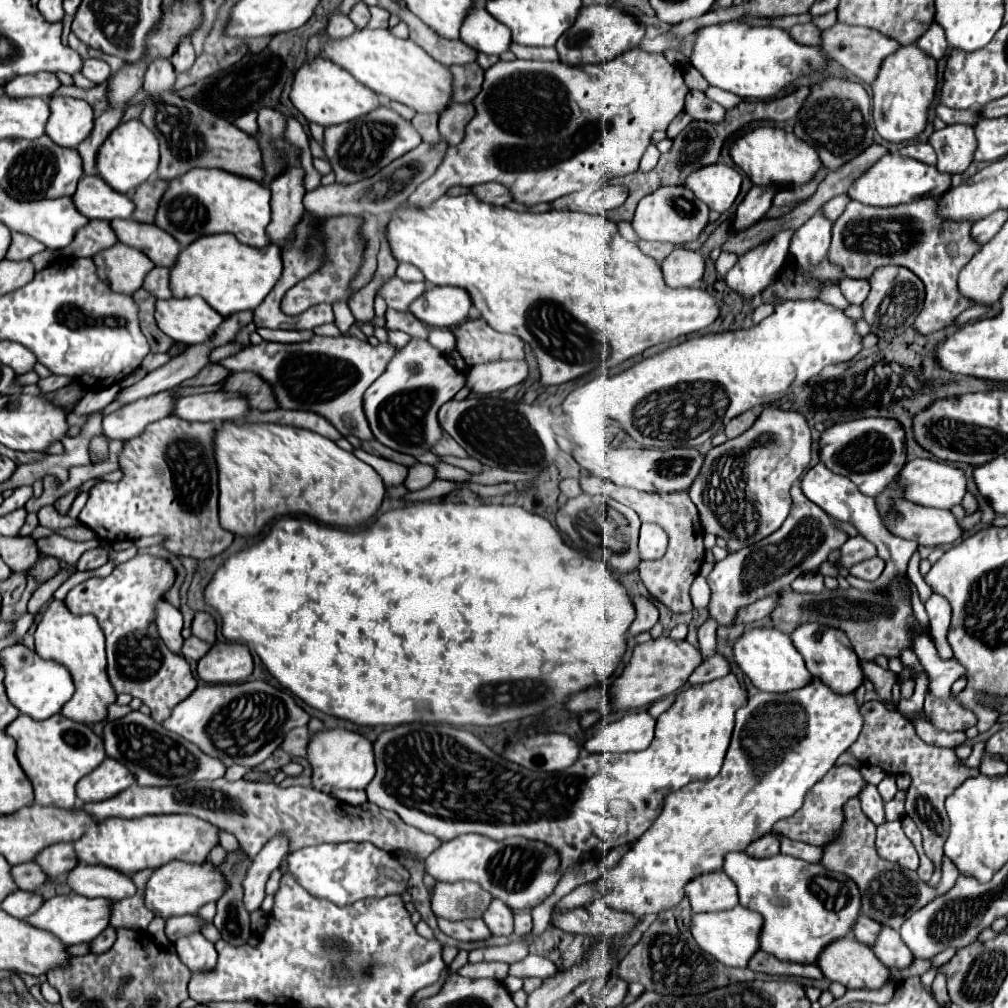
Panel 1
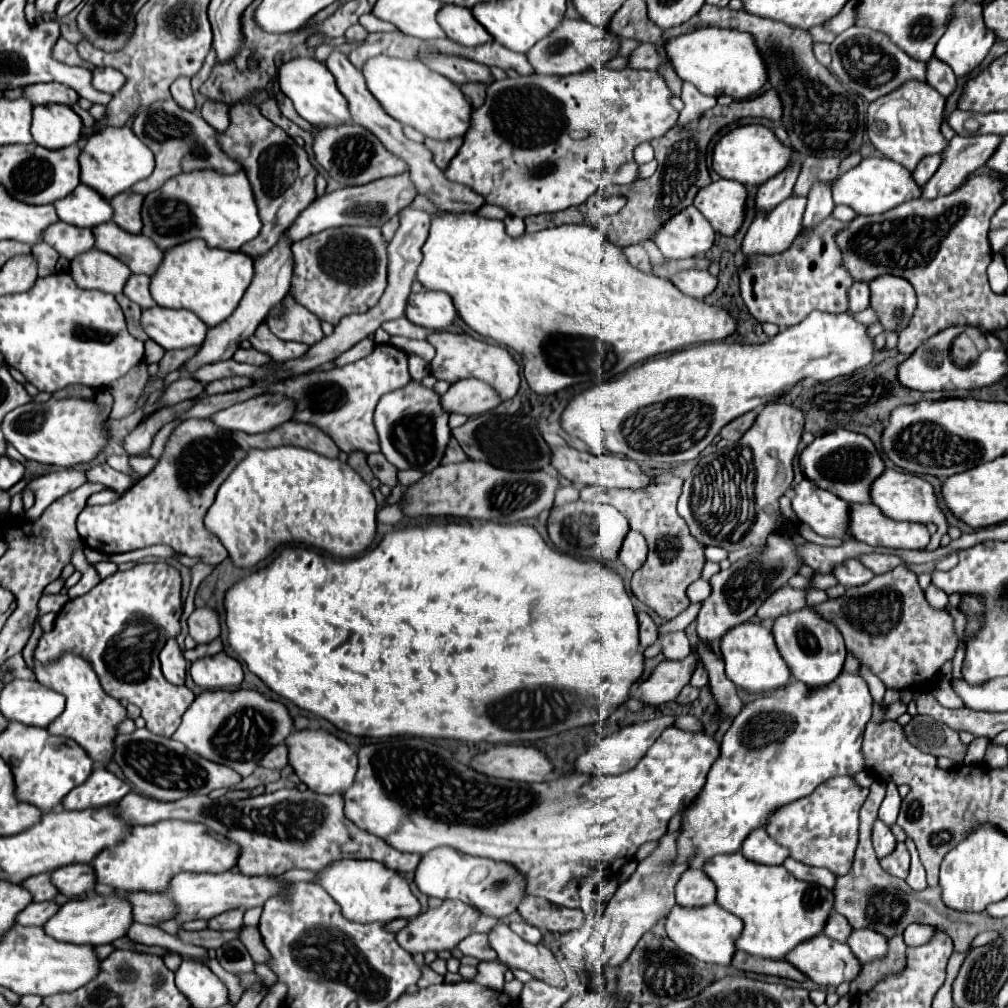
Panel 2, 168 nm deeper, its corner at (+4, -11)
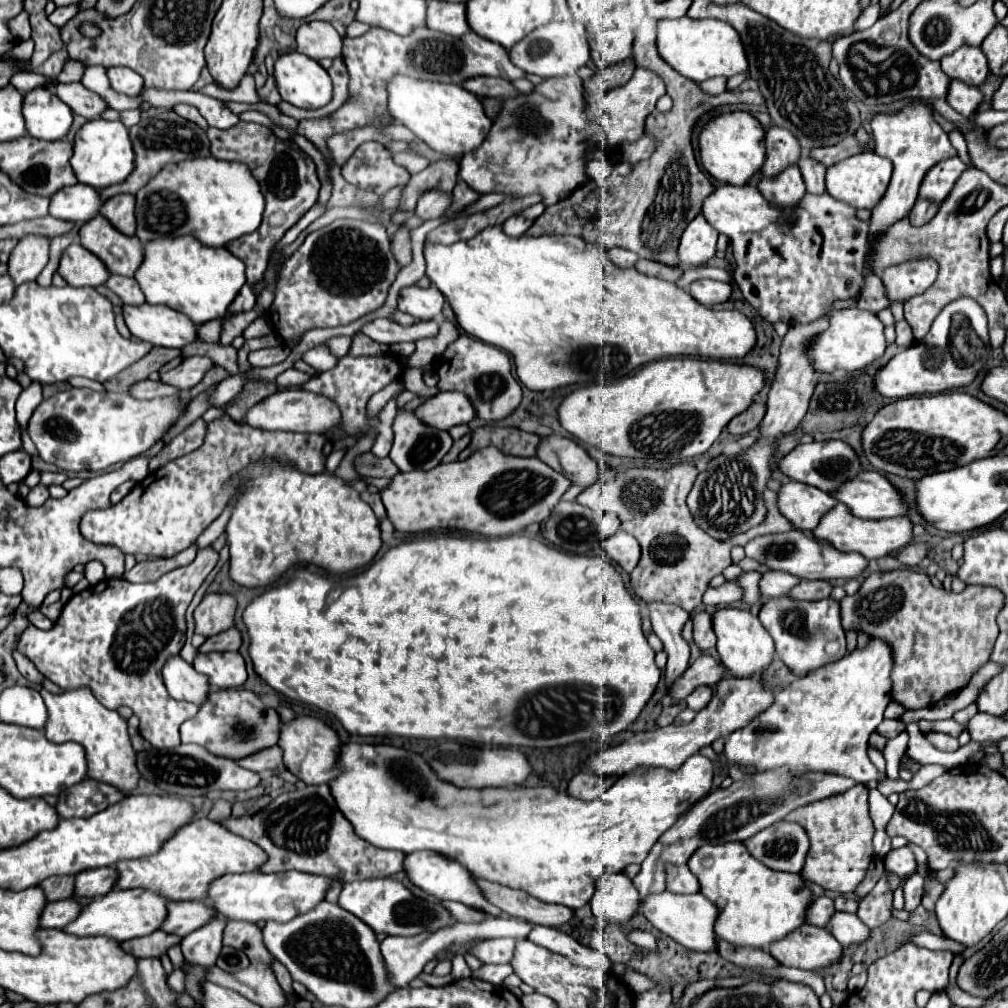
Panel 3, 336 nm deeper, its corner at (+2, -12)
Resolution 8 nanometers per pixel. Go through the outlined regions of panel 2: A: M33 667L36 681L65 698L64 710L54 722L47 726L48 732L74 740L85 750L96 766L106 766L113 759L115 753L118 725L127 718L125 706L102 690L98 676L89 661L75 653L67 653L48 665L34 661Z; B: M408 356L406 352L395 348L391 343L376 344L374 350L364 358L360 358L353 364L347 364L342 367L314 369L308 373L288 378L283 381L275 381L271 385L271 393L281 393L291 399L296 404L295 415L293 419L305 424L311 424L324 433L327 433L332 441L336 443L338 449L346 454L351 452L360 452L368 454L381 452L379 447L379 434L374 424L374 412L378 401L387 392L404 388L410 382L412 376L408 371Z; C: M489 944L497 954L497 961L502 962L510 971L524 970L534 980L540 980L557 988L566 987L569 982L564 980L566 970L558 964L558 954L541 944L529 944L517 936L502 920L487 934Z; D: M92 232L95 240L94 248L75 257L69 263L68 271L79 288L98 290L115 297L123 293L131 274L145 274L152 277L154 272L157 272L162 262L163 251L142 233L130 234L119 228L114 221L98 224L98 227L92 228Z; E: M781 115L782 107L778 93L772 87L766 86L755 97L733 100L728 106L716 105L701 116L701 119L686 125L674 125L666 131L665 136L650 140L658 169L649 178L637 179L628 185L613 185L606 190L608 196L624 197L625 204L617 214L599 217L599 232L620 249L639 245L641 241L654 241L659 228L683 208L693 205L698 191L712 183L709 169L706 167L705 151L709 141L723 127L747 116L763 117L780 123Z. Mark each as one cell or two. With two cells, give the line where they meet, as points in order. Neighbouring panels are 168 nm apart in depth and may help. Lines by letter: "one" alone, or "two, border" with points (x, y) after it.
A: one
B: one
C: one
D: two, border (94, 248), (96, 247), (113, 255), (132, 273)
E: one

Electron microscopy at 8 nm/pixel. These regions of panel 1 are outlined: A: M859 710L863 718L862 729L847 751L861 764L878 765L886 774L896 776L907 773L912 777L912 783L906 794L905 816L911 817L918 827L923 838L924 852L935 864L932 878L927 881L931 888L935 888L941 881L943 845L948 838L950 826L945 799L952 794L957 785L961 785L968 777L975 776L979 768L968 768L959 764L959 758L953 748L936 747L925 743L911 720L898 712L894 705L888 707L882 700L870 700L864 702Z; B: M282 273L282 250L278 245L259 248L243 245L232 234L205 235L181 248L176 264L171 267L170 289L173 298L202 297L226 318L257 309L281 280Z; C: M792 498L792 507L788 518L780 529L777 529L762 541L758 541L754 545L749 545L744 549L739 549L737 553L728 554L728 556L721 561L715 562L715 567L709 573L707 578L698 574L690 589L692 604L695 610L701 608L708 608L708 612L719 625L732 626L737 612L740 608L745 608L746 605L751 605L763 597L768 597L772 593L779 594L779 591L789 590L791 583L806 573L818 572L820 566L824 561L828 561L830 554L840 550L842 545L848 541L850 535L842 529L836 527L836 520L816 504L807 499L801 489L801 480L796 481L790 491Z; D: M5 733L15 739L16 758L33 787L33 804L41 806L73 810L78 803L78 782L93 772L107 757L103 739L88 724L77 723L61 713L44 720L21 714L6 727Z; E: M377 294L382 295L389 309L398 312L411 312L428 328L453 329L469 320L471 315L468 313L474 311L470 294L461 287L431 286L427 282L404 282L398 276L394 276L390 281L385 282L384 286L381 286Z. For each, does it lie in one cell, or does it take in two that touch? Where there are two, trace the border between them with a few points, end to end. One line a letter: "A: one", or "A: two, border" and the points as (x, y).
A: one
B: one
C: two, border (707, 578), (706, 582), (710, 589), (707, 607)
D: one
E: two, border (428, 285), (425, 291), (409, 306), (409, 311)

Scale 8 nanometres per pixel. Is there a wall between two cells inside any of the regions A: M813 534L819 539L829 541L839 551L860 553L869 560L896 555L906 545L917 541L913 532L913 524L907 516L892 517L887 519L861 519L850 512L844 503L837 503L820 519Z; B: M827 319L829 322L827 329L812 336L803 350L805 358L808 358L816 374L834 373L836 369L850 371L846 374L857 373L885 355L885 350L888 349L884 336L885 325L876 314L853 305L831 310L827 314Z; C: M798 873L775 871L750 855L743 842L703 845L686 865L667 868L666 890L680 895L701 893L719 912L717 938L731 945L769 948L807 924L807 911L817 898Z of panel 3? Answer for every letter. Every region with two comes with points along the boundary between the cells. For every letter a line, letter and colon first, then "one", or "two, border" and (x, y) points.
A: one
B: one
C: two, border (687, 863), (689, 870), (699, 882), (700, 892)

